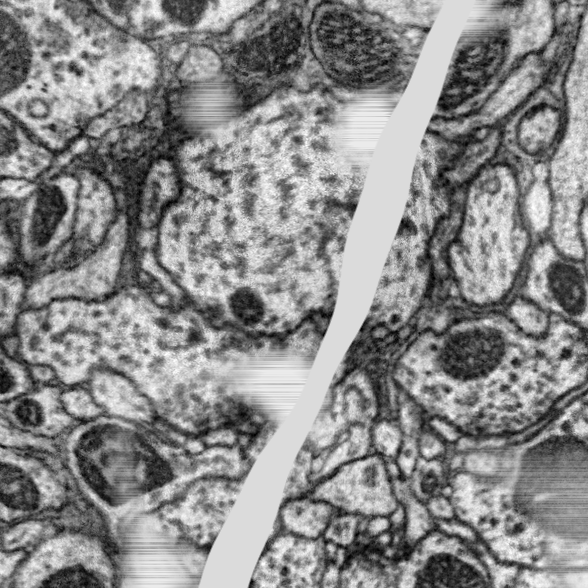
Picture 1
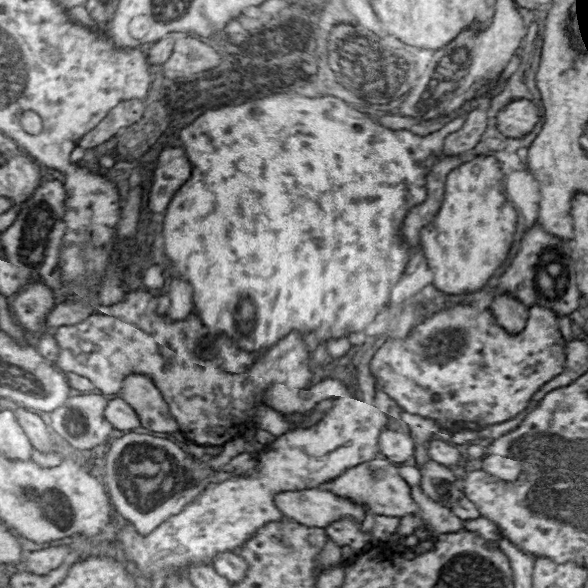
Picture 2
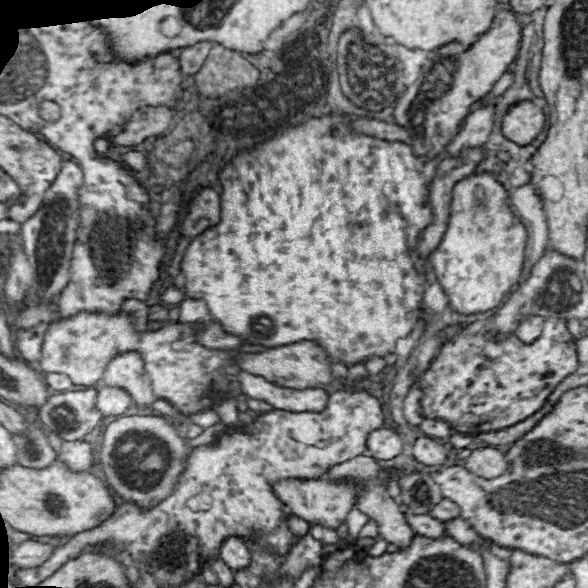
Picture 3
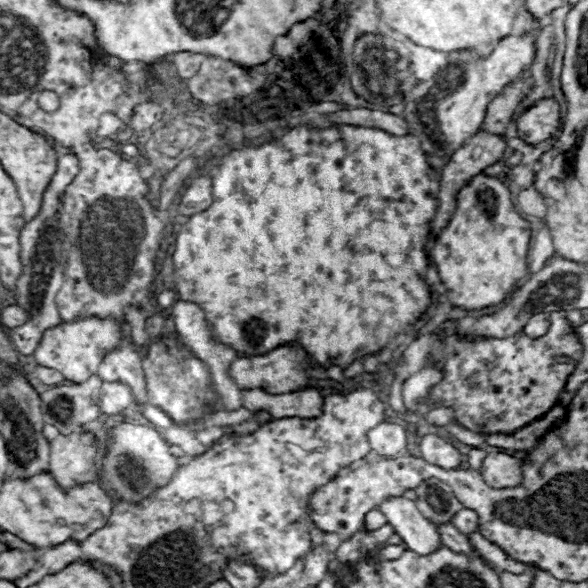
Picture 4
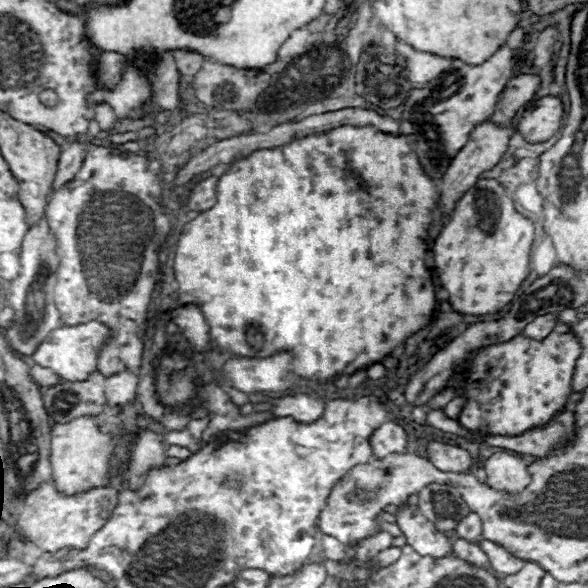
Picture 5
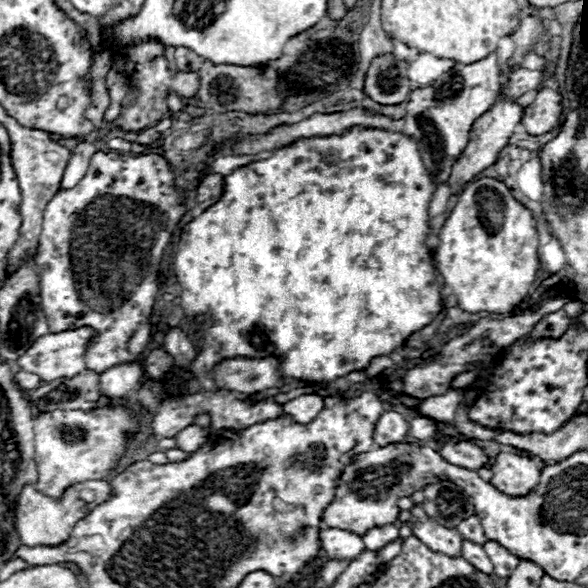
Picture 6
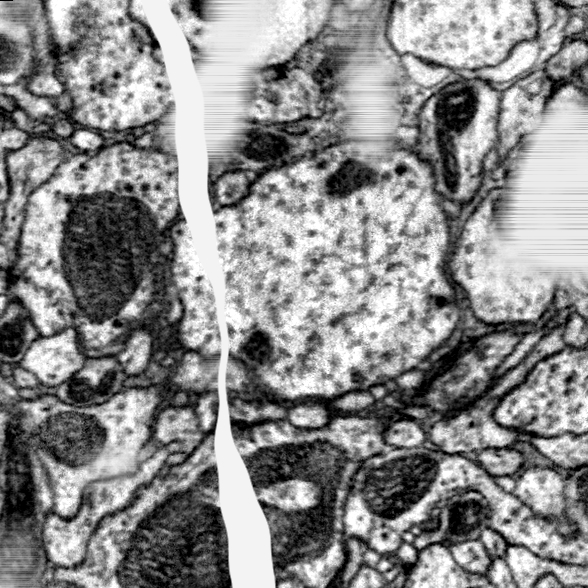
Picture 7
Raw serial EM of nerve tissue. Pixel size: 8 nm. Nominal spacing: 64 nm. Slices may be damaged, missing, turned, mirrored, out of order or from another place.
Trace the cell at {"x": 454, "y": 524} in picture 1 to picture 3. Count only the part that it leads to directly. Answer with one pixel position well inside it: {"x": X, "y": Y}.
{"x": 458, "y": 529}

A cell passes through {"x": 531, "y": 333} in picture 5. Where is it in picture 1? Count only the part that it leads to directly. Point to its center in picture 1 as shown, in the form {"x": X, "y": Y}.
{"x": 532, "y": 319}

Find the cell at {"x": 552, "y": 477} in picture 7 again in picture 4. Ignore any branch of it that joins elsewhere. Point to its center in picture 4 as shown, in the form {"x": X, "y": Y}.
{"x": 500, "y": 470}

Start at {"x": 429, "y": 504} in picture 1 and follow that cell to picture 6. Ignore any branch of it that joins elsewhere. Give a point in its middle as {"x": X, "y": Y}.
{"x": 472, "y": 529}

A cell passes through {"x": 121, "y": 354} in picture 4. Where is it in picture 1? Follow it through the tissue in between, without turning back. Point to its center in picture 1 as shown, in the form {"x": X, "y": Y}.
{"x": 114, "y": 394}

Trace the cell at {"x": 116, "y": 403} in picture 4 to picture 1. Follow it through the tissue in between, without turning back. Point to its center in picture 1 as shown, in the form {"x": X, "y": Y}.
{"x": 77, "y": 402}

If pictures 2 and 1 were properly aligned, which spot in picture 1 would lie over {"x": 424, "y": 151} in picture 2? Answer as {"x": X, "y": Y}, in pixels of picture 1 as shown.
{"x": 449, "y": 159}

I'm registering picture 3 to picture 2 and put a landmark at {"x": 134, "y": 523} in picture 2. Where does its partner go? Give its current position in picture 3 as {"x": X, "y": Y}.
{"x": 130, "y": 510}

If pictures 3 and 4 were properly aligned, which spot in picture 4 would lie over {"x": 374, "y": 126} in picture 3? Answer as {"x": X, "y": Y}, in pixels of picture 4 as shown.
{"x": 384, "y": 118}

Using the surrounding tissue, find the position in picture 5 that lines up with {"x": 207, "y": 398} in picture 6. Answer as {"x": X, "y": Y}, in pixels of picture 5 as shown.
{"x": 206, "y": 395}

